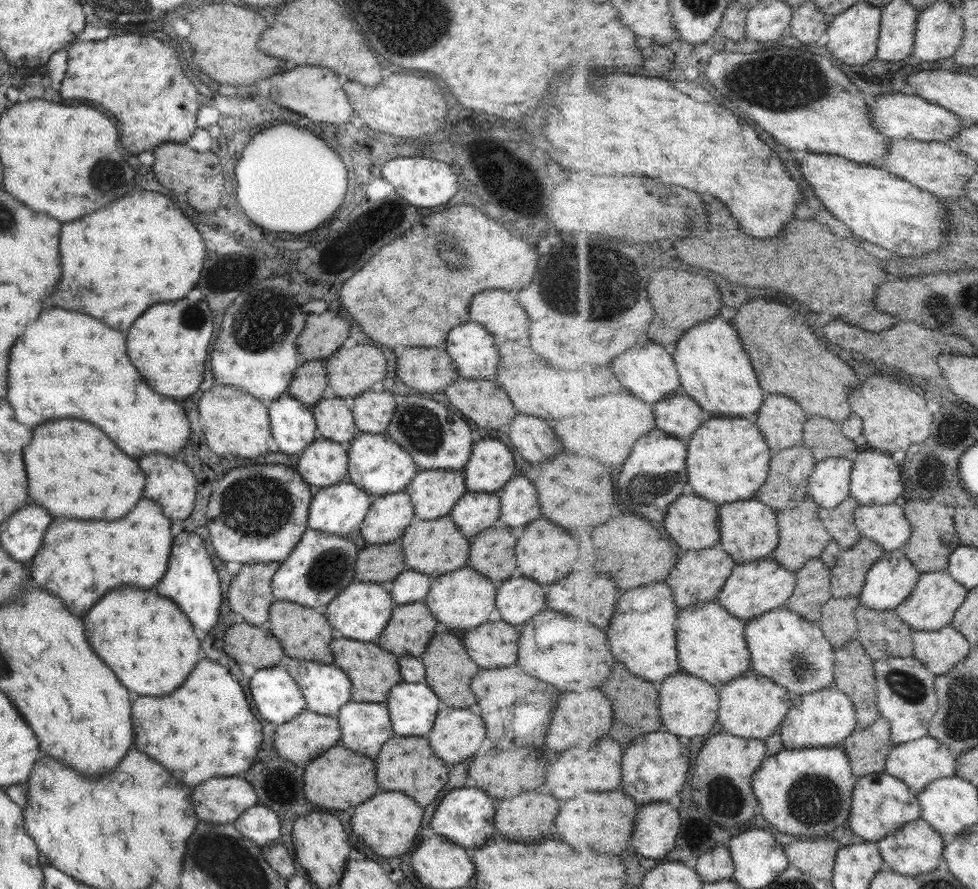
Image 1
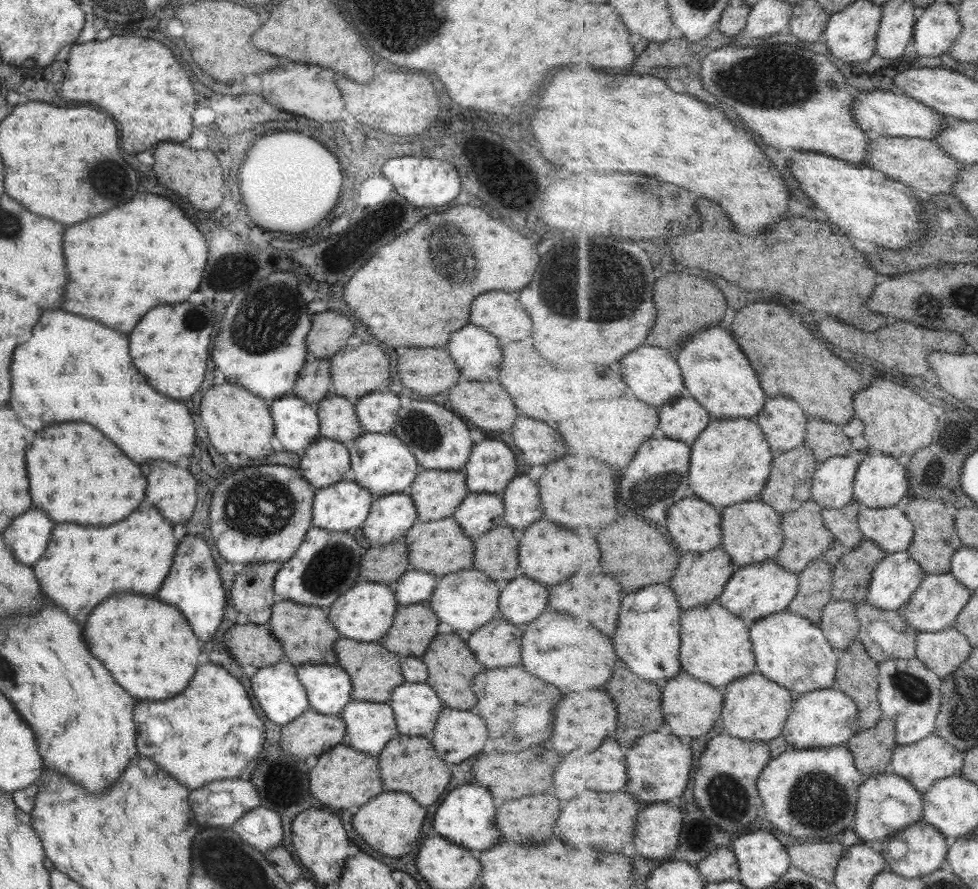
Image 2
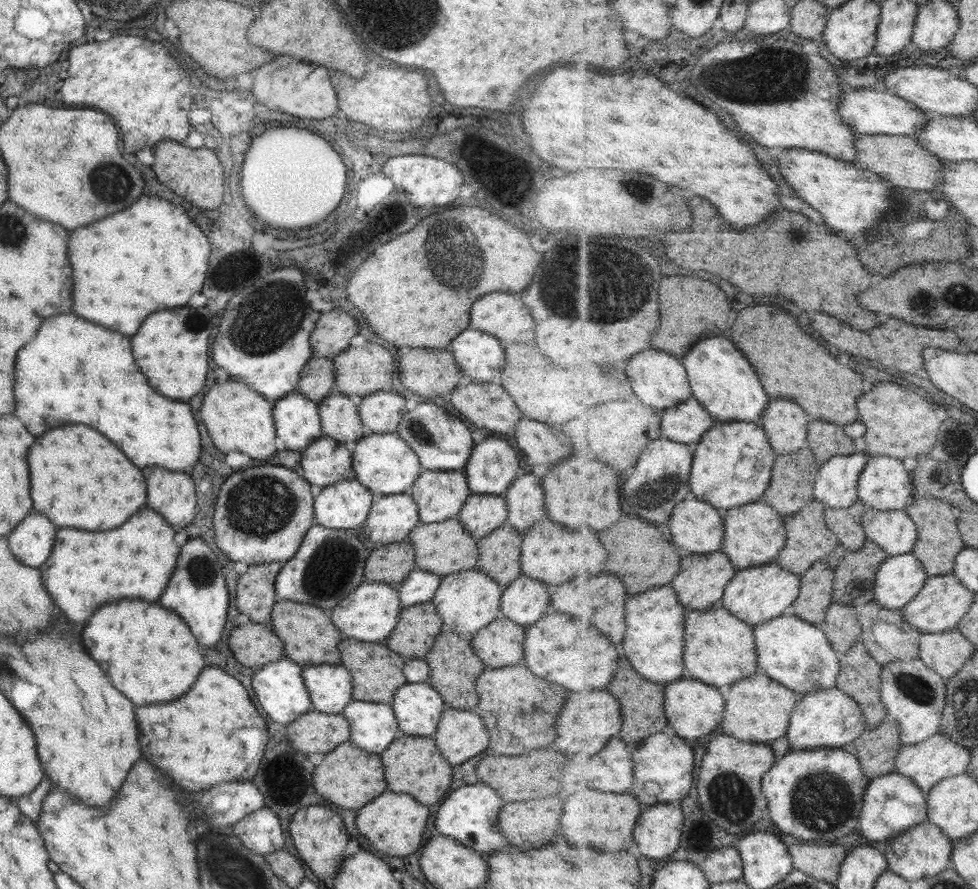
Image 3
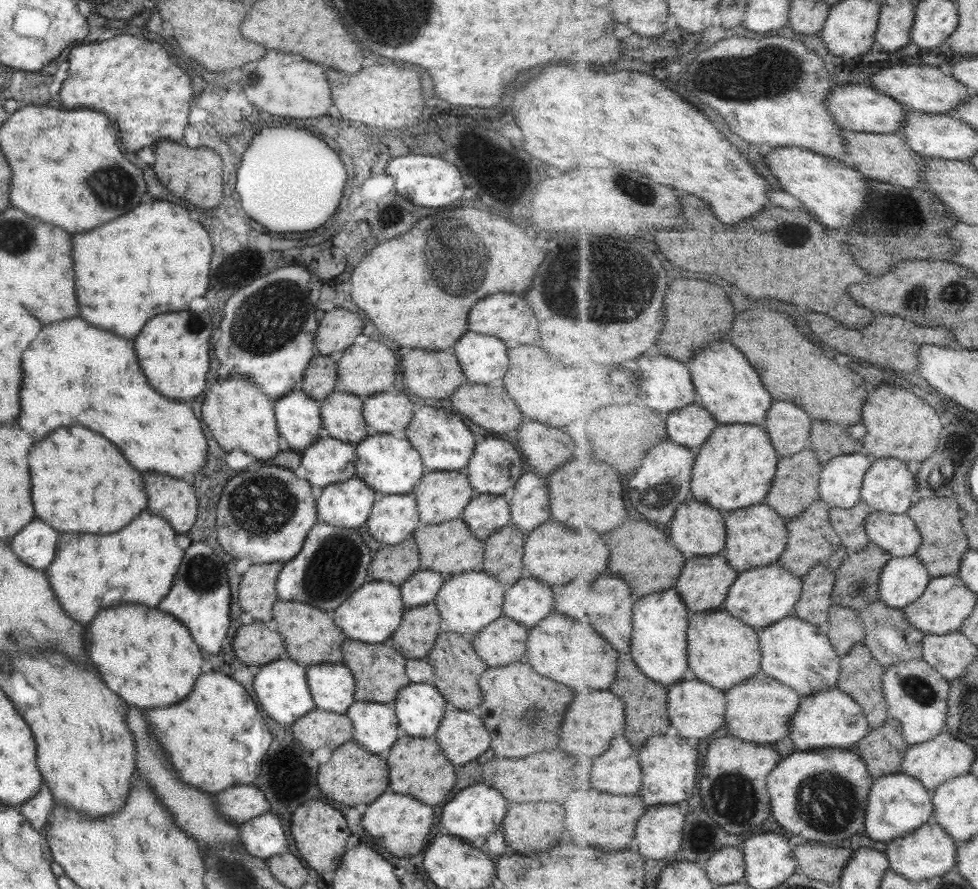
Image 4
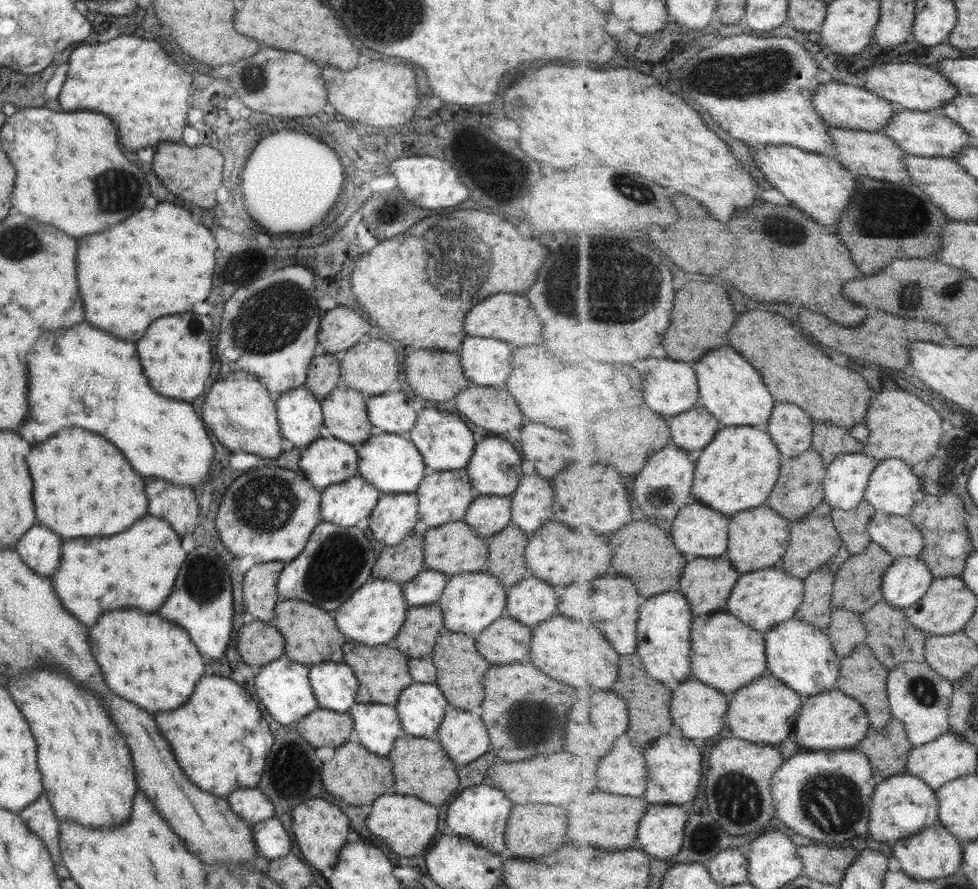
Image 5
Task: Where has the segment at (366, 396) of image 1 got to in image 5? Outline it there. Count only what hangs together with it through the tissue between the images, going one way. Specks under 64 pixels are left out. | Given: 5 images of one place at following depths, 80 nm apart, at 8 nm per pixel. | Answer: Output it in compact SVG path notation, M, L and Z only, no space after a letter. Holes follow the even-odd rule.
M385 392L365 400L370 434L399 435L414 425L416 413L403 392Z

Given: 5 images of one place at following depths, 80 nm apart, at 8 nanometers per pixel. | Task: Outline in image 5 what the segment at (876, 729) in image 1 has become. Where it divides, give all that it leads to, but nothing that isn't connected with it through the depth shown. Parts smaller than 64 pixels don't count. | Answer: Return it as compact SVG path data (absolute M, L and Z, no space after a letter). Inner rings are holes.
M895 718L881 730L872 730L857 746L872 761L873 774L879 781L908 774L912 747L904 723Z

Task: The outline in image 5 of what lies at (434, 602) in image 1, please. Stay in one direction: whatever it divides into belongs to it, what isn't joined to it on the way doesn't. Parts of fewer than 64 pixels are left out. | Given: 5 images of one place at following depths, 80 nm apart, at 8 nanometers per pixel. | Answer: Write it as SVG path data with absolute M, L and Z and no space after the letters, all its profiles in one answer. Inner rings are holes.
M485 571L475 574L457 573L457 576L448 578L437 604L441 608L442 621L445 624L443 628L447 628L444 632L463 632L463 634L471 634L471 638L475 638L484 628L497 620L501 616L501 612L505 612L503 610L505 592L497 579Z

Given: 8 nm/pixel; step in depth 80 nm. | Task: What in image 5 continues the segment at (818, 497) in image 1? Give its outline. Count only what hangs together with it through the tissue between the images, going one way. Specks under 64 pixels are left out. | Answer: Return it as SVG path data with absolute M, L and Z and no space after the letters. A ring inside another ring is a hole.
M856 452L839 455L829 466L824 480L825 502L832 508L851 510L864 501L864 494L869 486L873 471L878 467L876 458Z

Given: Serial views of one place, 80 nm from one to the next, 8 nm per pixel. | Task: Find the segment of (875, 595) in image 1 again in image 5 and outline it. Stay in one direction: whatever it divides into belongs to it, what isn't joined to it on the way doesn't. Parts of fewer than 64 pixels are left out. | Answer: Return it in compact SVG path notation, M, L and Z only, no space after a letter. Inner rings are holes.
M896 557L884 574L884 600L896 608L912 607L929 592L935 576L920 557Z

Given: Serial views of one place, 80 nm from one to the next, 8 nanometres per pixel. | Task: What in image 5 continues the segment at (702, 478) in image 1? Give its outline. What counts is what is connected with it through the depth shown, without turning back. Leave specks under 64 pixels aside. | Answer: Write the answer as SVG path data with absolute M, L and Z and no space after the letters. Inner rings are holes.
M726 425L713 438L713 442L698 452L694 457L696 471L692 491L699 502L707 504L710 508L727 516L733 516L737 512L751 510L763 506L769 500L769 494L775 488L780 477L780 468L783 454L773 441L772 434L764 428L751 428Z

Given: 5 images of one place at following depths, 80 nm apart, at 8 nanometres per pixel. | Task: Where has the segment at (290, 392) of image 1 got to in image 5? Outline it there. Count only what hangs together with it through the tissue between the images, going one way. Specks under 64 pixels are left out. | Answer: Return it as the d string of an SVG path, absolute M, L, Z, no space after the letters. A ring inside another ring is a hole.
M316 352L307 369L303 386L320 402L335 388L337 382L340 382L337 356Z

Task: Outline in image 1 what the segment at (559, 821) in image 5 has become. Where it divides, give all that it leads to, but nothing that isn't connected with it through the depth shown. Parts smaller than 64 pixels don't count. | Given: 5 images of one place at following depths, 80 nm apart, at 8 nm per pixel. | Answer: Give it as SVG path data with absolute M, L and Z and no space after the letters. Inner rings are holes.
M525 792L525 794L517 794L509 800L501 800L495 806L493 826L505 838L529 844L529 842L535 842L533 838L543 838L549 834L549 828L553 824L555 814L557 814L557 800L555 798L545 796L545 794L537 794L537 792Z

